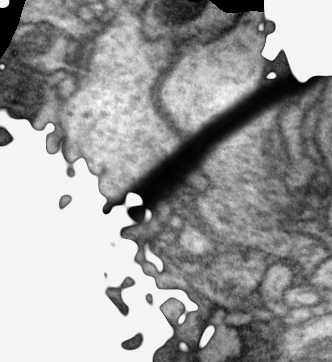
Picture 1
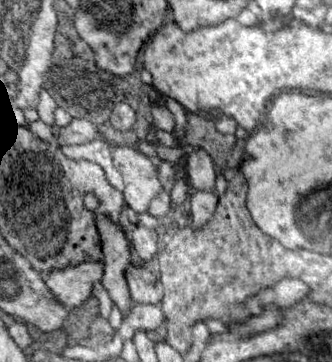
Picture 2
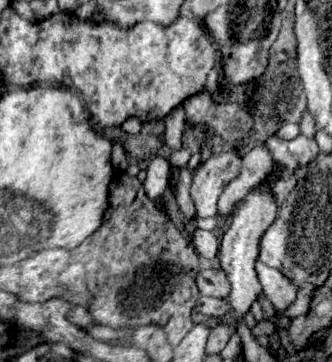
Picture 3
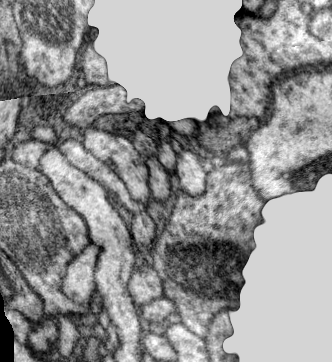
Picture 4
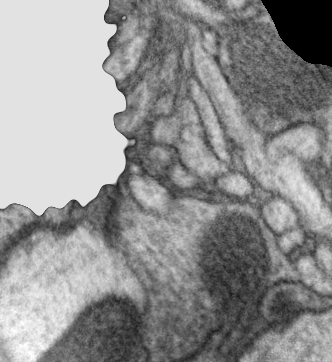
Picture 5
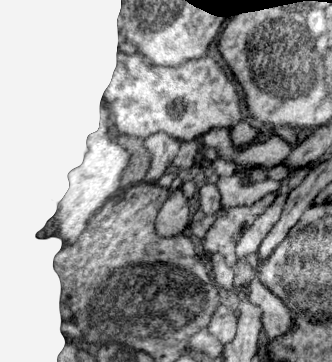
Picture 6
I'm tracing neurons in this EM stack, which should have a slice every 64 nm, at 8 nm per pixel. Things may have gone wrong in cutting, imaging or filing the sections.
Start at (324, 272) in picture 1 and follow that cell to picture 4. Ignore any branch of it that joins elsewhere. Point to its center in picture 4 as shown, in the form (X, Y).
(191, 350)

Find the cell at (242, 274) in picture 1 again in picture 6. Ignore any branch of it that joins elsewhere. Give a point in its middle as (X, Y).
(222, 325)

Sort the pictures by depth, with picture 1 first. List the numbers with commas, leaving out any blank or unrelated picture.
1, 2, 3, 4, 5, 6

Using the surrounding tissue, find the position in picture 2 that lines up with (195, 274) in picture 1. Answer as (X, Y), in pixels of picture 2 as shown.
(118, 243)

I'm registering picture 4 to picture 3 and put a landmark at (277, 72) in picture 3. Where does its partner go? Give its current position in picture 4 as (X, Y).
(19, 69)

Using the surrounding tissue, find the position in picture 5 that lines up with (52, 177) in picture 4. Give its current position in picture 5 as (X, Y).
(222, 80)

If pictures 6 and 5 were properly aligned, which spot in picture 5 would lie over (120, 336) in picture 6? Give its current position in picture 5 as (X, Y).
(257, 294)

